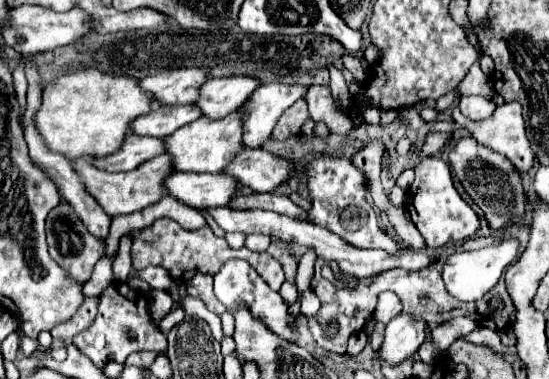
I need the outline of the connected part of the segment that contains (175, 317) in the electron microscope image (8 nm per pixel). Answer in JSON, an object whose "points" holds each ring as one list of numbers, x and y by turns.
{"points":[[176,308,176,310,172,310,170,314,166,314,164,318,162,318,162,322,160,322,160,330,166,334,172,326,176,326,180,320,184,318,184,312,180,310,180,308]]}

